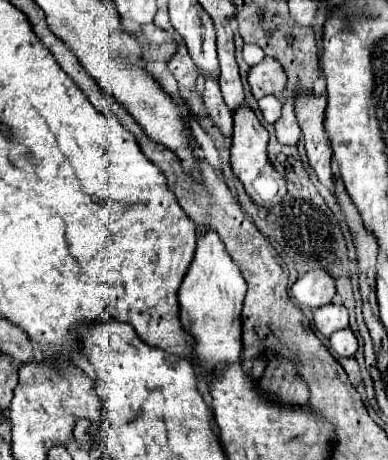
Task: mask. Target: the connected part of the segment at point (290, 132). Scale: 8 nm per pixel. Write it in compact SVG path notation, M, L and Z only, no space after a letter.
M282 99L282 101L284 101L282 115L274 123L276 135L278 135L280 143L284 143L284 145L296 145L298 139L300 139L300 135L302 135L302 129L298 125L296 115L294 115L294 101L292 99Z

